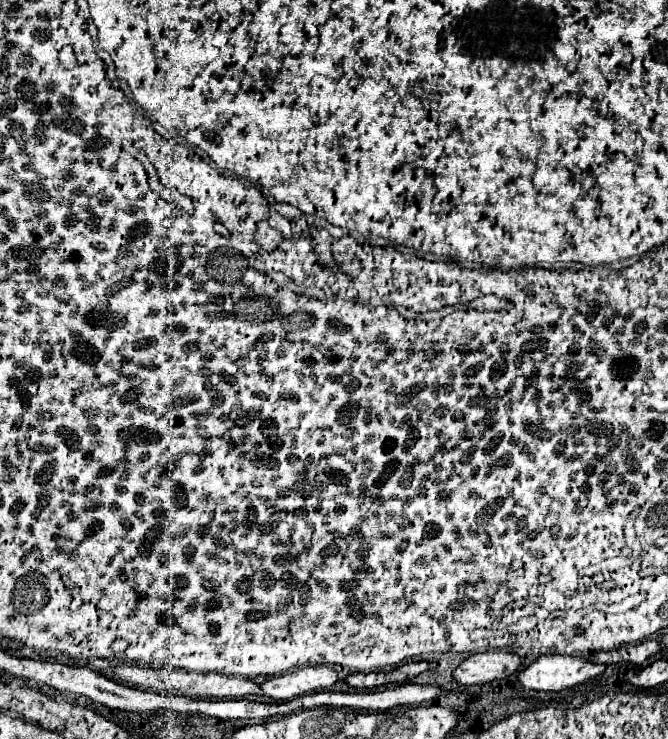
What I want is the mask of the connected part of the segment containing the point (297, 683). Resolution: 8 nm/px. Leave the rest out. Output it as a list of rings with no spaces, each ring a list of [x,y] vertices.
[[[310,666],[310,668],[300,668],[292,674],[274,676],[264,684],[260,684],[260,688],[264,696],[284,702],[284,700],[294,700],[308,692],[330,688],[336,680],[338,676],[330,666]]]

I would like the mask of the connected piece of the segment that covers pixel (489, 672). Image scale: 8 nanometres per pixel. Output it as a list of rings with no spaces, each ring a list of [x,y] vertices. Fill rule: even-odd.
[[[488,650],[488,652],[468,656],[464,662],[460,662],[460,666],[452,672],[452,676],[458,684],[464,684],[464,686],[486,684],[514,674],[520,662],[522,662],[520,656],[512,652]]]

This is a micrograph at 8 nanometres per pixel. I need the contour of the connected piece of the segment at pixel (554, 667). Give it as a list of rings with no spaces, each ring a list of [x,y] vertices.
[[[546,654],[536,658],[526,670],[518,672],[518,682],[530,690],[546,690],[560,692],[564,688],[572,688],[584,680],[598,676],[606,666],[592,664],[582,658]]]

